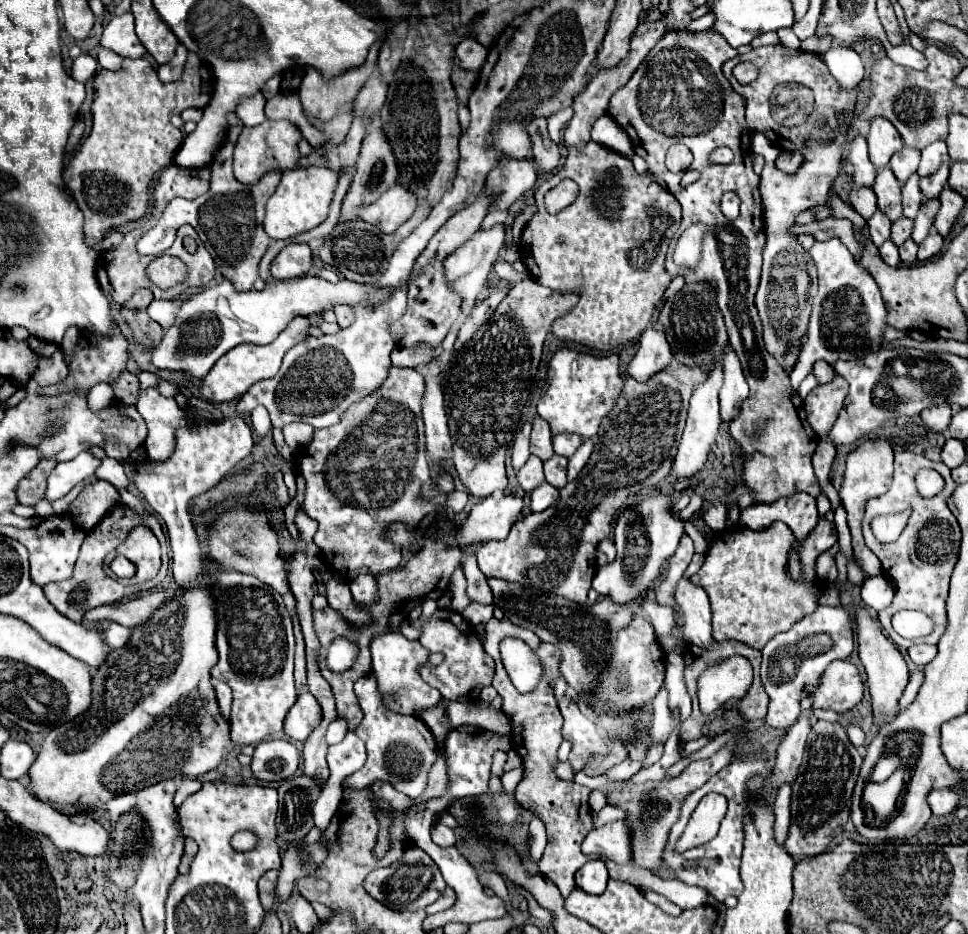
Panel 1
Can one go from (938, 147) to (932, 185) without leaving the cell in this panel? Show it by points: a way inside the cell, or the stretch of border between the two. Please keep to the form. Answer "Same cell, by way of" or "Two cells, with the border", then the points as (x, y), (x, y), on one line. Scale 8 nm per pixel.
Two cells, with the border (921, 178), (934, 174), (946, 161), (950, 160)

